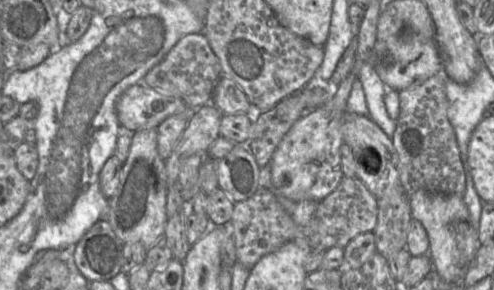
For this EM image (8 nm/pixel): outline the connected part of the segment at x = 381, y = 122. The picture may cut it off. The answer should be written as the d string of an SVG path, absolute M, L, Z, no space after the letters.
M365 62L361 67L358 67L358 79L353 83L350 97L352 97L354 88L359 85L359 81L365 94L368 116L392 139L397 122L391 119L387 113L384 103L386 86L371 62Z

